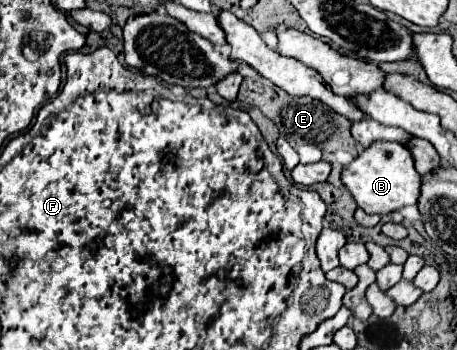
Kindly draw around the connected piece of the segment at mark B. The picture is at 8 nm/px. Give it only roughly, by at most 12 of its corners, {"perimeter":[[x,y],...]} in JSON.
{"perimeter":[[376,140],[342,168],[366,214],[418,202],[410,150]]}

